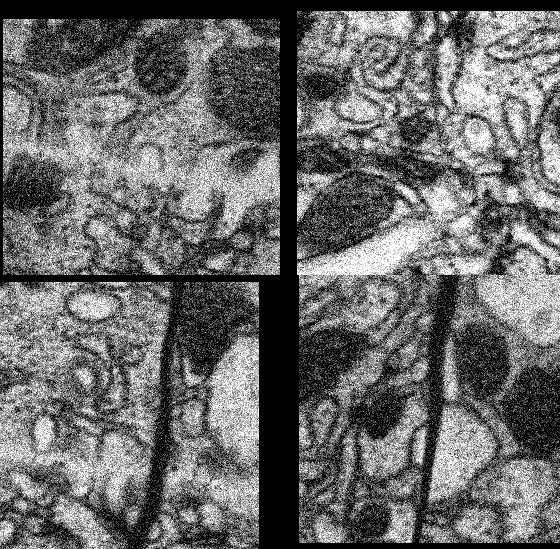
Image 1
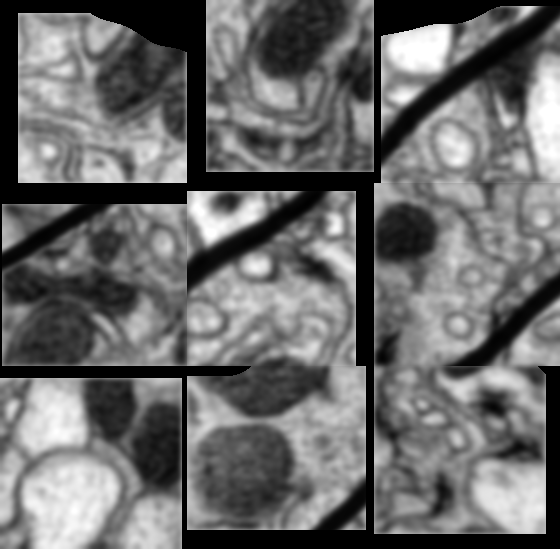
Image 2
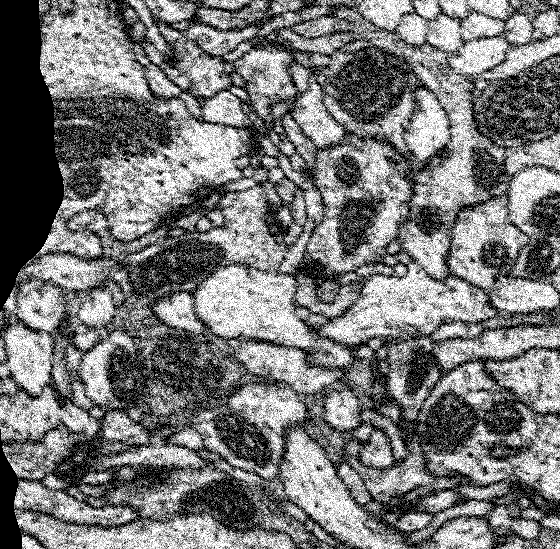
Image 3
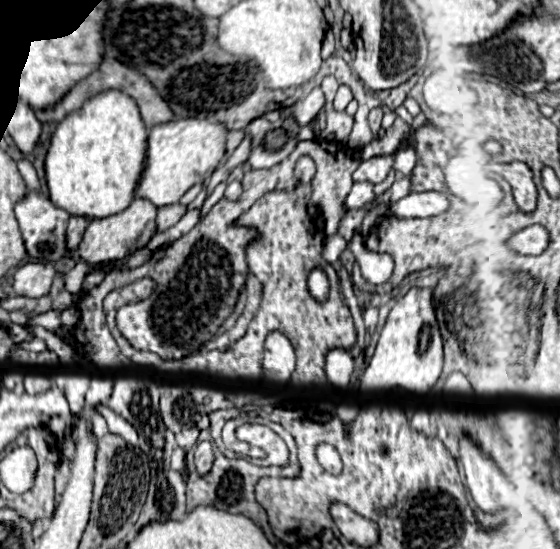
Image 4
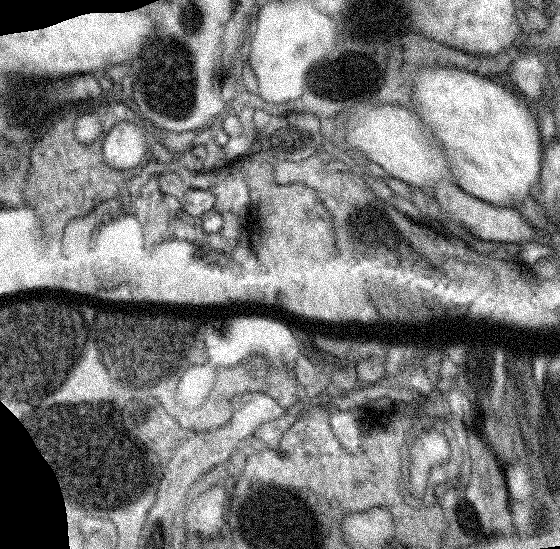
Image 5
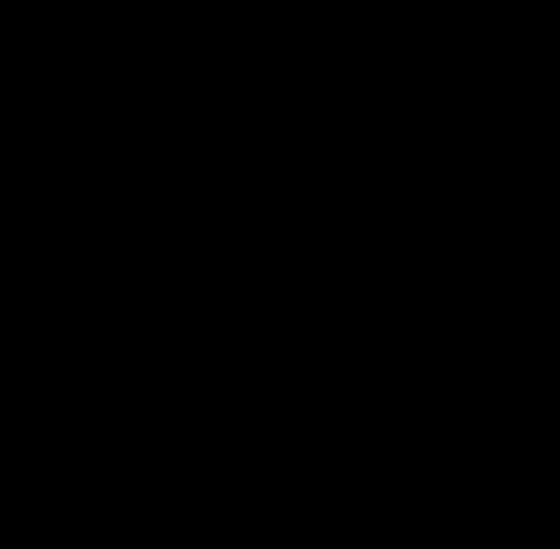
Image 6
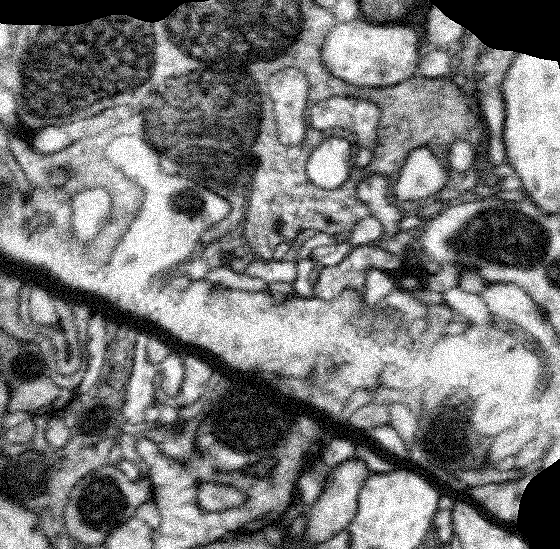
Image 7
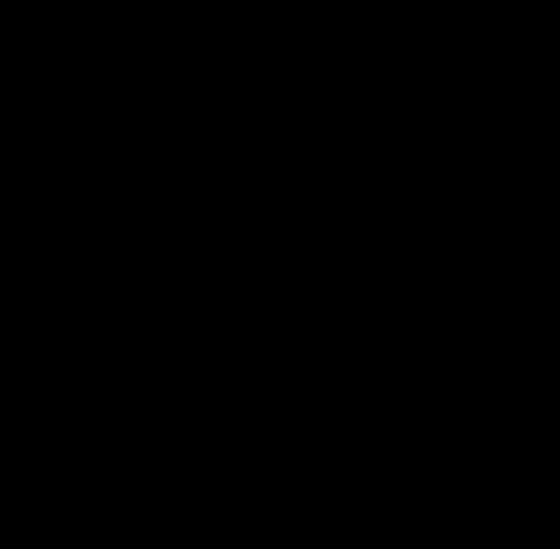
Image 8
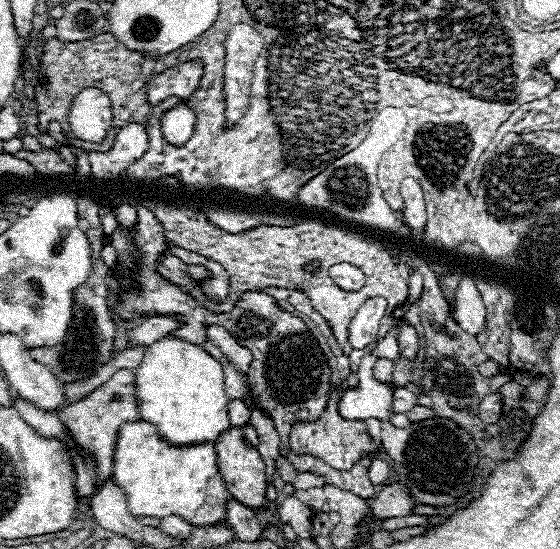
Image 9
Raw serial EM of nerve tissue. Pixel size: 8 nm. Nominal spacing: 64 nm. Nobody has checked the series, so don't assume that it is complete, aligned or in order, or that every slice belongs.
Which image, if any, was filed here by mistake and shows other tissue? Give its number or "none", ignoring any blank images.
3

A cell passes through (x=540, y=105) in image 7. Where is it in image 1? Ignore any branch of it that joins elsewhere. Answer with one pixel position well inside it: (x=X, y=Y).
(x=243, y=415)

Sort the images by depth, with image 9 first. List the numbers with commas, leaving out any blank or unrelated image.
9, 7, 5, 4, 2, 1

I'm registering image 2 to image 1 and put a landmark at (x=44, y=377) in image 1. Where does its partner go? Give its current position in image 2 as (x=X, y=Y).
(x=349, y=486)

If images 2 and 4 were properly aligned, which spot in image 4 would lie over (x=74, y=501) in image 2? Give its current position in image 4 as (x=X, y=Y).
(x=105, y=152)

